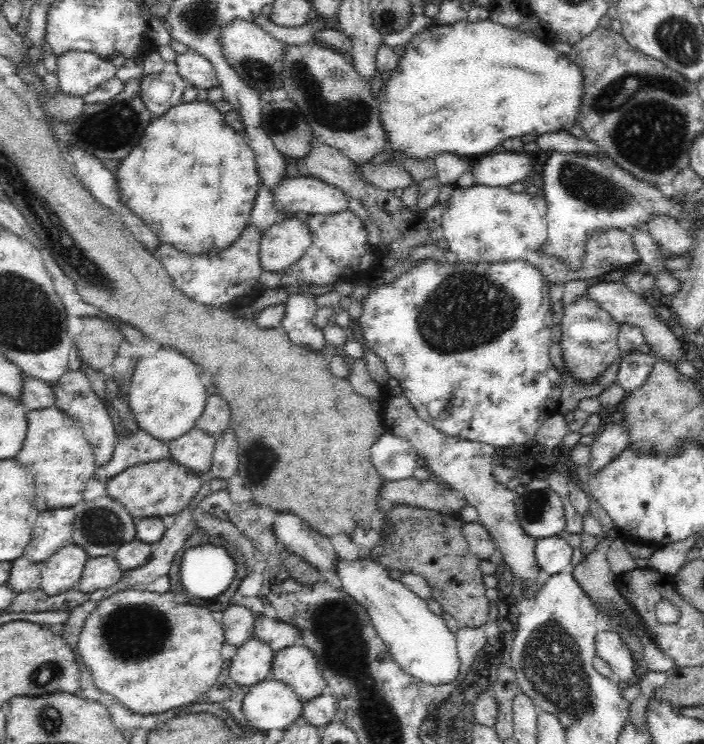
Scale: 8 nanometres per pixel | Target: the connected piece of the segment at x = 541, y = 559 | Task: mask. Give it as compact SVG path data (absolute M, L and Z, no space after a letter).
M560 534L551 537L535 539L534 558L539 568L536 586L539 588L544 581L564 567L570 566L573 547Z

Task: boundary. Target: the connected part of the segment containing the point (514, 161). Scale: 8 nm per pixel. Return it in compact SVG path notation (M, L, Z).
M499 153L479 157L470 172L480 185L508 187L522 182L534 168L534 160L528 154Z

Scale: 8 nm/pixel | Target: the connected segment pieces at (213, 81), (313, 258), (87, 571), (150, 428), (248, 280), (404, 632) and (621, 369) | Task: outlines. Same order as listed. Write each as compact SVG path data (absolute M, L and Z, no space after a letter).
M192 50L178 53L171 68L175 69L177 75L191 87L211 89L219 84L215 70L208 59Z
M350 210L334 212L331 216L327 214L298 214L302 219L308 221L312 230L312 244L292 266L283 270L284 276L280 286L296 286L296 280L310 280L313 284L328 284L328 282L350 281L351 283L365 282L368 284L376 274L382 258L380 249L369 245L366 241L367 231L362 227L358 219Z
M115 555L88 557L77 587L84 594L104 590L116 584L122 573L123 570L116 562Z
M161 347L152 356L142 357L135 367L126 394L138 428L163 441L172 441L193 429L204 412L211 388L200 382L192 362L175 348Z
M248 223L243 231L227 247L216 247L192 254L180 251L170 243L158 238L155 254L162 260L165 271L174 279L176 286L193 301L219 308L222 304L233 304L238 298L260 293L260 244L262 231L254 223Z
M336 557L333 568L341 589L366 607L375 630L404 672L432 685L444 684L456 676L459 658L454 634L428 609L424 599L404 583L390 578L386 567L370 557L356 557L351 561Z
M630 353L621 357L618 364L617 384L626 394L636 392L644 385L656 359L651 355Z

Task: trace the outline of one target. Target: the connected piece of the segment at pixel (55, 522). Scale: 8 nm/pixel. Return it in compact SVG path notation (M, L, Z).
M59 508L39 513L32 544L24 556L33 563L49 559L59 548L72 544L73 508Z

